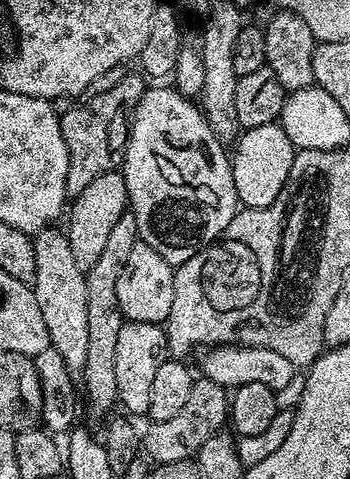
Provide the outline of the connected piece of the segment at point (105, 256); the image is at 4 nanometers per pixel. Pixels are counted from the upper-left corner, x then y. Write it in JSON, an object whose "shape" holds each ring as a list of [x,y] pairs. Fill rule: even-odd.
{"shape":[[[131,210],[118,218],[114,231],[106,242],[98,262],[87,269],[85,275],[87,297],[87,351],[82,365],[84,388],[82,384],[82,400],[88,403],[88,412],[92,416],[104,416],[113,407],[117,407],[116,383],[114,375],[114,357],[118,351],[118,330],[122,330],[125,318],[118,306],[118,274],[122,274],[122,266],[126,258],[130,258],[130,250],[138,243],[136,219]]]}

